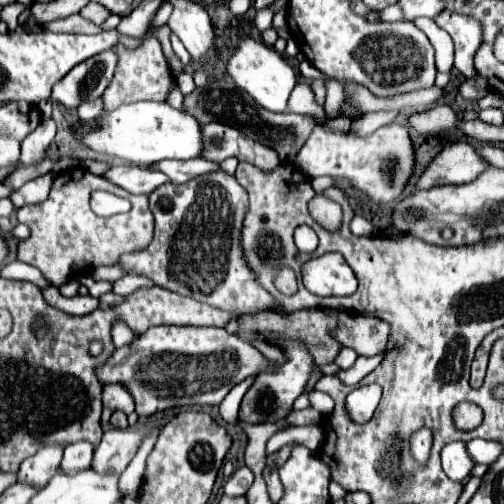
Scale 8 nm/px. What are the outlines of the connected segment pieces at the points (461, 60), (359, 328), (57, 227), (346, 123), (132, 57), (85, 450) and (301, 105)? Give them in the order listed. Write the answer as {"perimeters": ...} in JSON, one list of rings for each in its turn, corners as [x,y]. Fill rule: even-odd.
{"perimeters":[[[[443,11],[435,23],[445,29],[453,43],[455,43],[455,67],[465,75],[471,77],[475,75],[473,67],[473,55],[483,43],[483,27],[477,19],[469,15],[461,15],[455,11]]],[[[339,311],[337,321],[339,327],[335,331],[335,339],[343,347],[351,347],[365,357],[379,355],[387,349],[391,327],[385,321],[349,311]]],[[[81,167],[61,171],[53,181],[49,197],[37,205],[21,207],[17,211],[17,219],[31,229],[31,237],[19,243],[17,259],[37,267],[55,287],[61,287],[79,273],[89,273],[89,267],[115,265],[119,255],[147,247],[149,239],[153,237],[153,215],[149,211],[147,195],[127,193],[109,179],[93,175]],[[93,189],[107,189],[115,195],[129,197],[133,209],[125,215],[99,217],[89,205],[89,195]]],[[[337,117],[337,119],[333,119],[333,121],[325,121],[323,125],[327,131],[349,131],[350,126],[351,121],[345,119],[345,117]]],[[[147,37],[141,47],[127,49],[121,45],[115,45],[115,51],[119,55],[119,65],[115,71],[113,81],[103,93],[103,113],[115,111],[119,105],[125,103],[137,103],[137,101],[167,101],[171,89],[175,87],[175,77],[169,69],[169,63],[161,51],[161,45],[155,37]]],[[[79,441],[79,443],[71,443],[65,447],[65,455],[61,461],[61,467],[67,473],[75,473],[81,469],[91,467],[91,457],[93,457],[93,449],[87,441]]],[[[299,83],[299,85],[293,89],[291,101],[289,101],[289,109],[291,109],[291,113],[311,115],[311,117],[315,117],[317,121],[325,121],[323,105],[319,105],[319,103],[315,101],[315,95],[313,95],[313,89],[311,89],[309,83]]]]}

